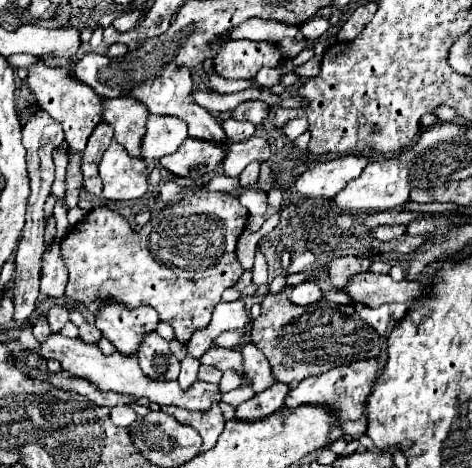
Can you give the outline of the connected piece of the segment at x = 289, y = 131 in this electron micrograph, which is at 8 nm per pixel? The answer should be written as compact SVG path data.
M290 119L290 121L282 127L282 133L292 141L292 139L300 137L306 129L308 129L308 121L306 121L306 119Z

